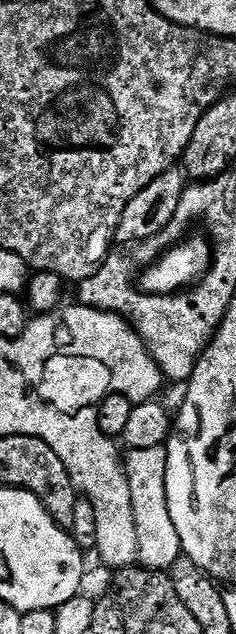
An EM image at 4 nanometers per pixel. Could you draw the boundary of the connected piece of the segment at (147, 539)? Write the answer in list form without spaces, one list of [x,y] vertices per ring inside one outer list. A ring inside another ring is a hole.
[[[166,445],[126,451],[125,471],[132,497],[133,520],[139,549],[138,561],[148,570],[164,572],[170,571],[171,565],[181,556],[181,540],[177,536],[177,528],[173,528],[173,516],[169,516],[169,500],[165,488],[166,467]]]

